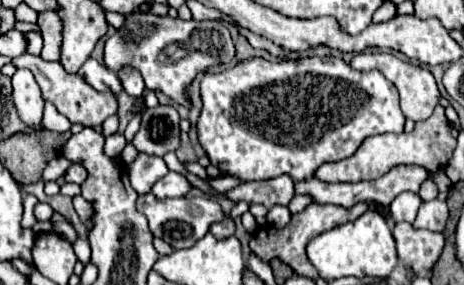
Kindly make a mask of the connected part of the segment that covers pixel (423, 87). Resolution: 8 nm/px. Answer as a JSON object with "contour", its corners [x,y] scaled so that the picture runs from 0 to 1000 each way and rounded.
{"contour":[[[808,182],[808,189],[765,189],[752,218],[765,246],[778,246],[778,253],[795,253],[795,246],[817,246],[830,260],[834,281],[843,281],[856,316],[860,316],[860,337],[864,337],[864,386],[873,400],[873,414],[886,414],[890,428],[912,428],[916,414],[925,414],[938,386],[938,372],[946,365],[946,309],[942,309],[942,288],[933,274],[933,260],[912,239],[912,232],[894,232],[886,218],[869,218],[860,211],[856,196],[847,189],[834,189],[834,182]]]}

